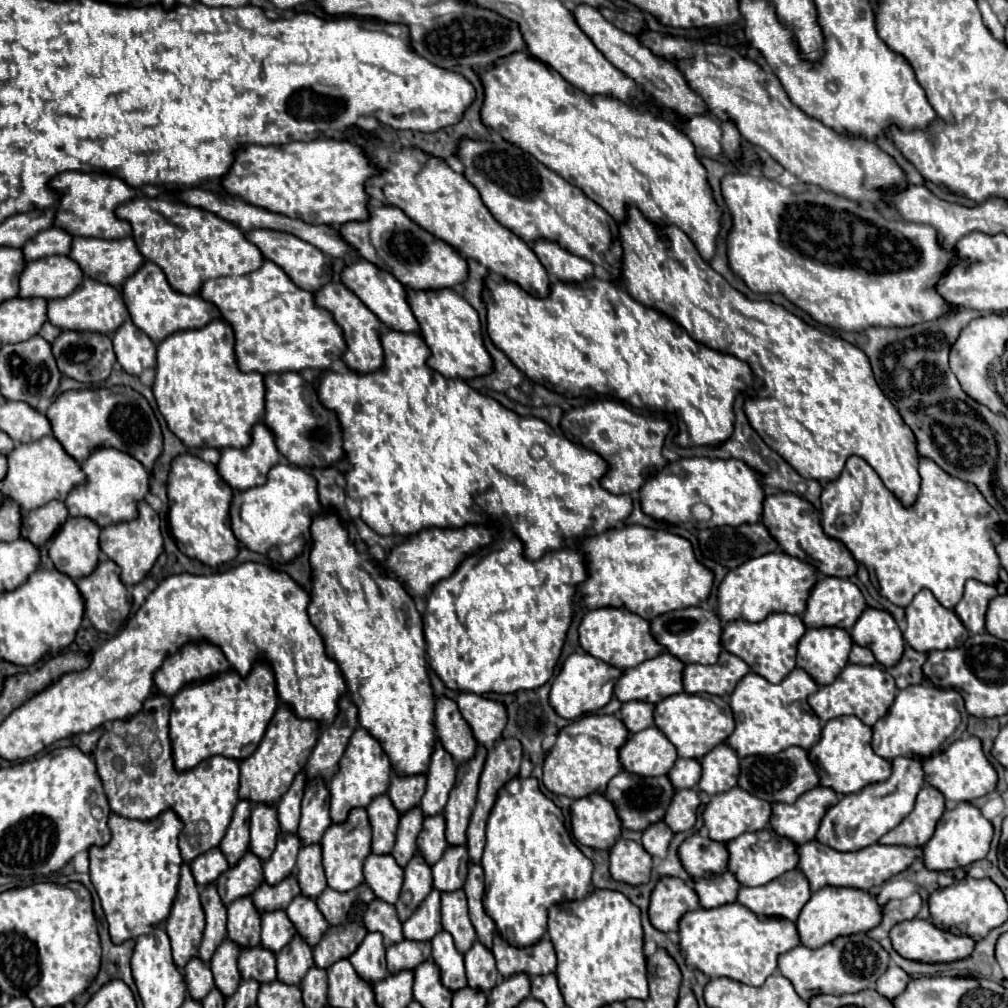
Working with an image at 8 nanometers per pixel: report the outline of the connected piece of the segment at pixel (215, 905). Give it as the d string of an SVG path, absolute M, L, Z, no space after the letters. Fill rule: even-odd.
M214 884L202 886L200 902L202 902L202 908L206 914L206 928L204 928L204 938L202 938L198 958L208 964L214 950L226 938L226 908L224 908Z

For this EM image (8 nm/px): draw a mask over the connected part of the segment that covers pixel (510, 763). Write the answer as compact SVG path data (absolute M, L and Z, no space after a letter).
M502 738L496 742L496 748L492 748L486 756L486 762L484 762L484 768L482 768L482 774L480 774L480 784L478 784L478 802L476 802L476 808L472 812L472 818L470 818L470 826L468 826L468 832L466 832L466 844L468 844L468 856L470 856L470 862L478 864L480 862L480 856L482 856L482 850L484 850L484 840L486 840L486 820L488 820L488 814L496 802L496 796L498 796L498 790L512 778L518 776L518 770L520 770L520 760L522 760L522 744L516 740L516 738Z

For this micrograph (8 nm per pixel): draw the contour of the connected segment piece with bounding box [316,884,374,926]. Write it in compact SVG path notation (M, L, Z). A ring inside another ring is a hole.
M362 884L360 888L350 890L350 892L336 892L332 888L326 888L322 892L322 896L316 900L316 906L330 926L340 926L340 924L344 924L344 920L348 920L346 918L348 910L356 900L372 902L374 894L366 884Z

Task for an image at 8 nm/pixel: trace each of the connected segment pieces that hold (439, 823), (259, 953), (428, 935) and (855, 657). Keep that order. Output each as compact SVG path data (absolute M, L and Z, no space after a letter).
M432 816L424 820L422 832L418 836L418 852L420 856L424 856L424 860L428 860L428 866L436 864L436 860L440 860L440 856L444 854L444 848L448 848L444 828L444 816Z
M262 946L242 950L238 956L238 968L244 980L256 980L260 984L266 984L268 980L276 980L274 954L270 950L264 950Z
M432 890L418 910L404 922L406 940L432 940L436 932L442 932L440 924L440 892Z
M852 646L852 652L850 652L850 662L852 664L862 664L862 666L874 666L876 660L874 660L874 654L868 650L868 648L862 648L862 646Z

